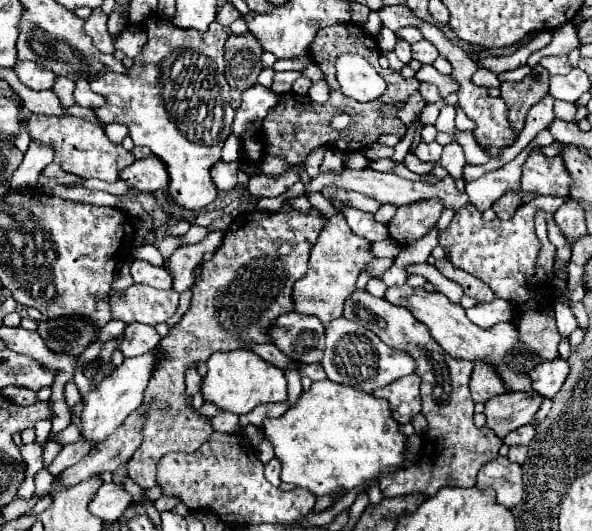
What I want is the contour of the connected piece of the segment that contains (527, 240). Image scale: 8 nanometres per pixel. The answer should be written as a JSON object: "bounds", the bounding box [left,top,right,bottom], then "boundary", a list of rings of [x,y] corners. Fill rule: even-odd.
{"bounds":[439,196,567,372],"boundary":[[[537,196],[529,204],[521,206],[513,218],[493,222],[485,222],[481,218],[481,210],[477,210],[473,204],[463,206],[449,226],[439,234],[439,246],[449,254],[449,262],[455,268],[461,268],[473,276],[477,276],[481,282],[485,282],[497,298],[503,298],[511,302],[519,312],[513,318],[513,326],[519,332],[519,344],[515,346],[515,354],[505,356],[505,364],[509,368],[515,368],[519,372],[529,372],[539,362],[549,362],[559,356],[559,332],[555,326],[555,314],[553,308],[543,304],[545,296],[553,300],[553,292],[549,288],[543,290],[537,272],[535,272],[535,260],[541,250],[541,242],[535,236],[535,212],[543,210],[547,214],[555,214],[557,208],[567,200],[567,196]],[[523,352],[531,352],[537,358],[523,358]]]}

